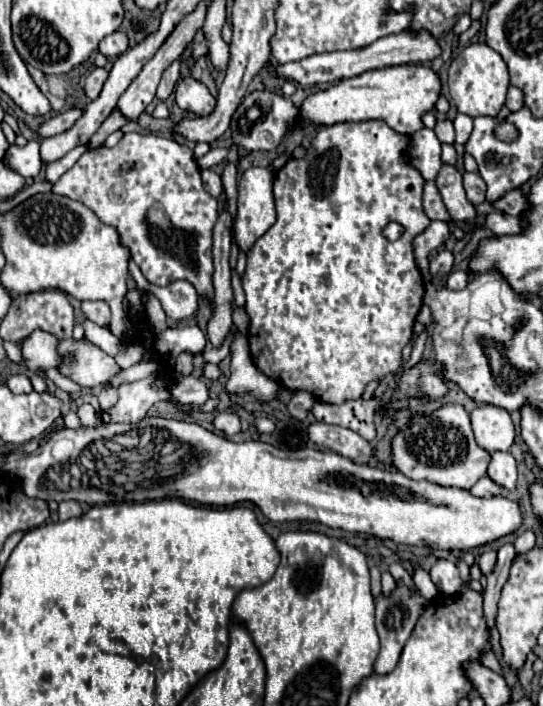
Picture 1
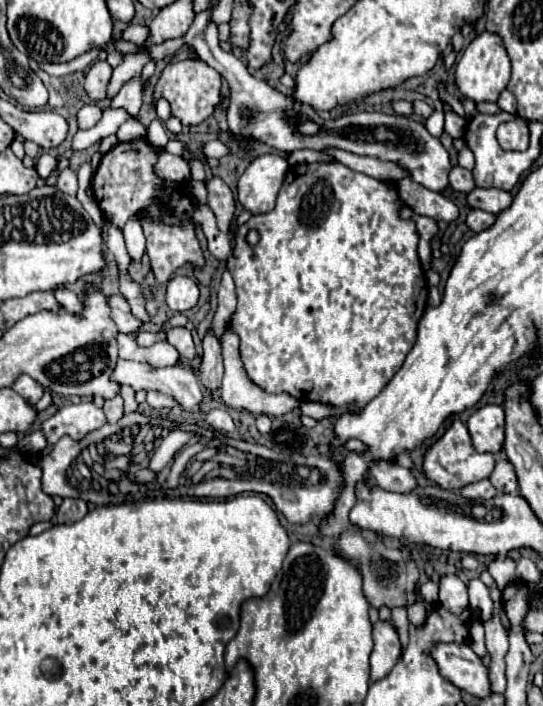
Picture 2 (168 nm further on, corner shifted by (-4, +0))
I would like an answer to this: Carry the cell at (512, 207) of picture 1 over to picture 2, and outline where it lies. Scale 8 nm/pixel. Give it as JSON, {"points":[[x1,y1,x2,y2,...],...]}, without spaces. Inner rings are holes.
{"points":[[474,187,470,193,466,193,466,203,474,209,482,209,482,211,488,211,488,213,500,213,502,209,510,207,510,201,512,201,512,195,508,191,502,191,502,189,480,189,480,187]]}

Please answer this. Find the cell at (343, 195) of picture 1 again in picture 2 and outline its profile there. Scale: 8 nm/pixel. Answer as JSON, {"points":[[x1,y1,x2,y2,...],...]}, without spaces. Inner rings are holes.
{"points":[[304,163,304,165,290,167,282,183,282,189,278,193,276,207,270,213,264,213,264,217,250,217,244,225,236,229,234,251,232,257,228,259,228,271,232,273,236,285,238,303,236,303,236,311,230,317,228,327,240,337,240,357,244,363,244,371,260,389,264,389,266,393,290,393,298,401,318,401,334,407,346,407,354,403,358,407,364,407,384,389,384,385,402,367,406,353,414,347,416,341,416,325,426,309,428,287,416,251,418,249,416,225,412,219,400,219,398,215,400,205,402,201,392,183,372,179,364,173,344,167,342,163],[252,227,260,231,260,241,256,247,250,247,244,241,248,229]]}

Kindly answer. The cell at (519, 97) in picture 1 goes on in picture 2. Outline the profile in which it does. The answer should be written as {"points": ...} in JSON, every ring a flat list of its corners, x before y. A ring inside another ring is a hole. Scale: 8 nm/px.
{"points":[[504,89,504,91,500,93,496,105,498,105,502,111,506,111,506,113,512,113,512,115,516,113,516,99,514,99,514,95,512,95,508,89]]}

